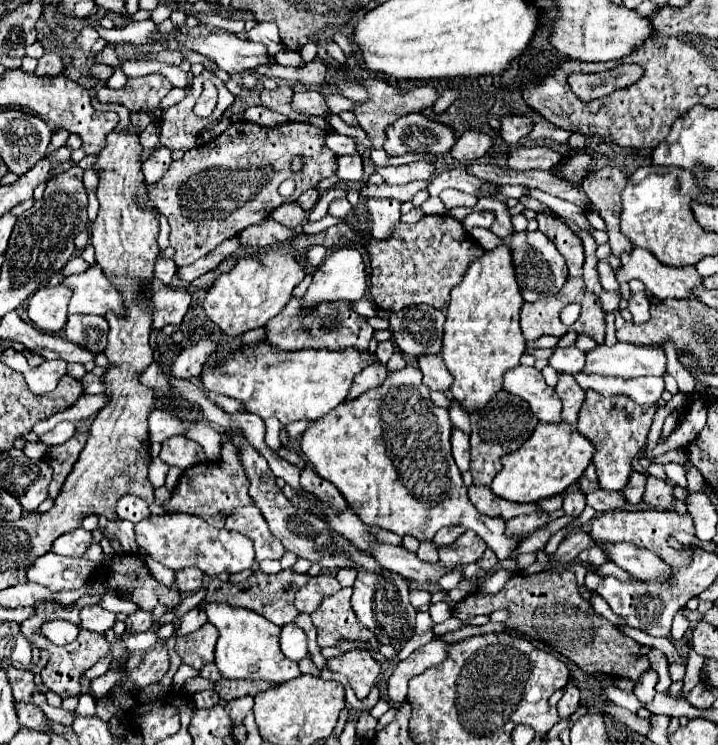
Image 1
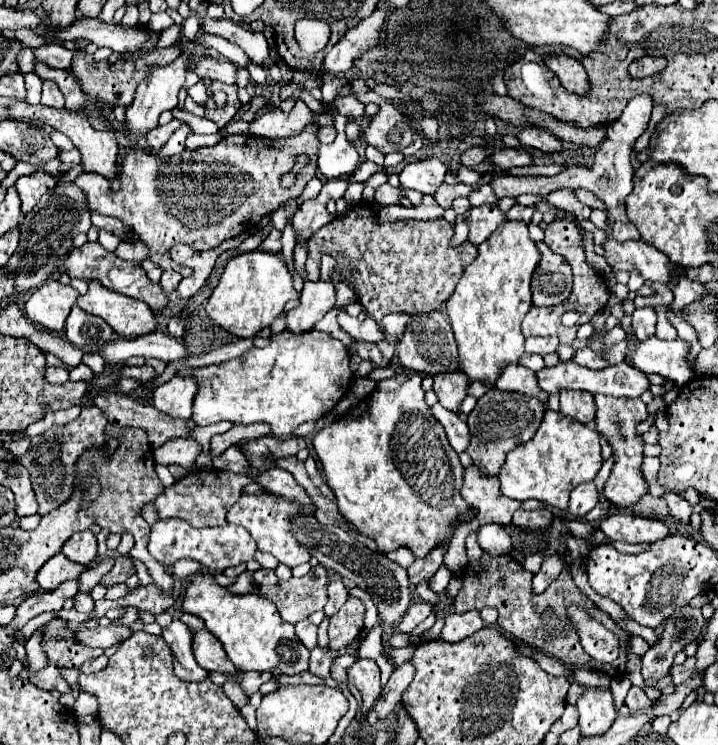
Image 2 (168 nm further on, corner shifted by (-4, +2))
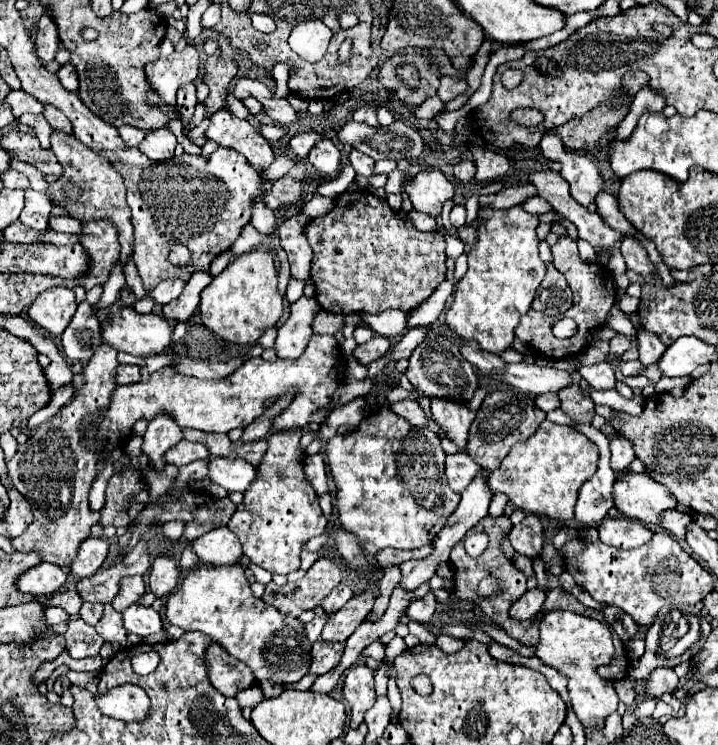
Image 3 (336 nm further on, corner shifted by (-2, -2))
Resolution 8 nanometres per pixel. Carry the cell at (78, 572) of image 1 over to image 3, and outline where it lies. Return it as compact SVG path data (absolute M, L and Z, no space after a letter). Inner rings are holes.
M40 563L34 569L20 575L18 589L22 593L30 593L34 597L52 595L66 583L66 579L68 579L68 573L62 567L58 567L54 563Z

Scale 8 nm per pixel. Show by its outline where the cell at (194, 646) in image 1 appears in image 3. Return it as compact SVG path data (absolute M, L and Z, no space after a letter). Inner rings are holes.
M216 643L206 649L206 667L210 683L226 697L234 697L240 689L248 689L256 683L250 667L230 657Z

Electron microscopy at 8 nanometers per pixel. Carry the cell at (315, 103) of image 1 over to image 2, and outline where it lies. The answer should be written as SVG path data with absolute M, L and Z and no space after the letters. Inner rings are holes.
M338 97L334 99L334 107L338 113L352 117L352 119L360 119L364 117L364 103L360 103L356 97Z

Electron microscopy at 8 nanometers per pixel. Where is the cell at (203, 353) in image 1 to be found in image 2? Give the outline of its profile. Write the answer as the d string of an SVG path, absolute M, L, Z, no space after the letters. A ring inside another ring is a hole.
M174 377L164 385L158 385L154 391L154 407L174 419L190 419L192 399L196 395L196 381Z

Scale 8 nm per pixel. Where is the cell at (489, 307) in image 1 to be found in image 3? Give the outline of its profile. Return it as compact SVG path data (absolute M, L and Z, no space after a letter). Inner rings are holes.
M520 205L510 209L490 209L480 207L478 217L486 219L484 225L478 227L478 243L468 255L468 273L458 281L452 305L446 309L446 325L448 329L464 341L476 341L484 351L502 353L512 347L514 343L514 329L520 323L520 317L530 311L536 287L546 275L546 265L538 259L538 215L526 213Z

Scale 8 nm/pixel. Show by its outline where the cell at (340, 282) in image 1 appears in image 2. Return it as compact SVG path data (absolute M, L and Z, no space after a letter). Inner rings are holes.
M304 281L300 305L286 315L286 329L292 333L306 333L334 307L334 285L330 281Z

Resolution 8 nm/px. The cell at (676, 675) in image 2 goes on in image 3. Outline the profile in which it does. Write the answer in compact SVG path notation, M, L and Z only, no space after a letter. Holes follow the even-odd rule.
M658 667L656 671L652 671L652 675L648 677L648 685L646 691L650 697L660 697L662 693L672 693L678 687L678 677L674 673L674 669L666 669L666 667Z

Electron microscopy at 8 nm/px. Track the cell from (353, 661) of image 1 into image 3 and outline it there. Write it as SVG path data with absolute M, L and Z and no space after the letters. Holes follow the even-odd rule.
M358 665L350 669L342 689L344 701L350 705L350 727L356 729L364 721L364 713L374 705L374 669Z

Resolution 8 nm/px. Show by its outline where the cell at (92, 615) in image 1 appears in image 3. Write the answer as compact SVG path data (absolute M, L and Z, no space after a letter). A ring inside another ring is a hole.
M70 589L70 591L62 591L62 593L48 597L44 605L56 605L56 607L62 607L68 615L78 615L82 607L82 599L76 589Z

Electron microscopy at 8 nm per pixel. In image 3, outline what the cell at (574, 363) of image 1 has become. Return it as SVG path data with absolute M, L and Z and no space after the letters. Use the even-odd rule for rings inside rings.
M596 363L596 365L586 365L580 369L580 375L594 385L594 389L612 389L616 385L614 369L608 363Z

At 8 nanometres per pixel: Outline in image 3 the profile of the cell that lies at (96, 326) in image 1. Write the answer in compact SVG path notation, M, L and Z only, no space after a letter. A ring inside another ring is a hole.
M82 301L62 333L62 351L72 361L86 363L90 355L94 355L96 347L100 347L102 335L100 335L100 323L94 317L94 309Z

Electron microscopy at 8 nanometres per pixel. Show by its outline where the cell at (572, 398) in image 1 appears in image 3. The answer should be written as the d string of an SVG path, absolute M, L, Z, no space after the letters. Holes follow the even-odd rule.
M578 385L566 387L558 393L560 409L574 421L574 425L586 425L594 417L594 403L588 395L582 395Z

